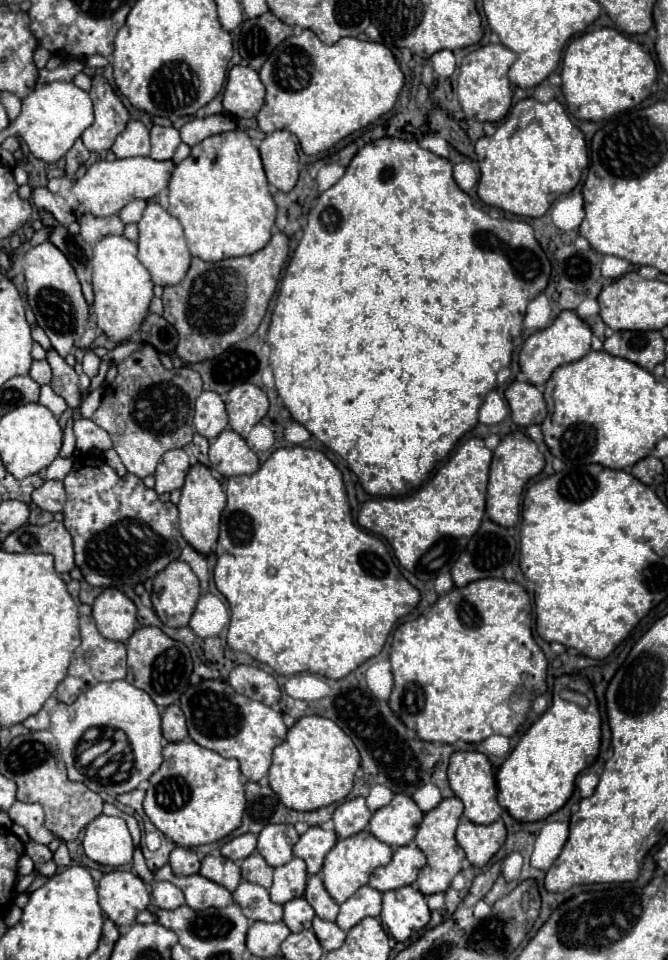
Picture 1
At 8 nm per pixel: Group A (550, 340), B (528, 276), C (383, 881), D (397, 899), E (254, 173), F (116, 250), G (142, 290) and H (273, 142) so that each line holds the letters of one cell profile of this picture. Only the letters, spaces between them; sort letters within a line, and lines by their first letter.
A
B
C
D
E
F G
H

